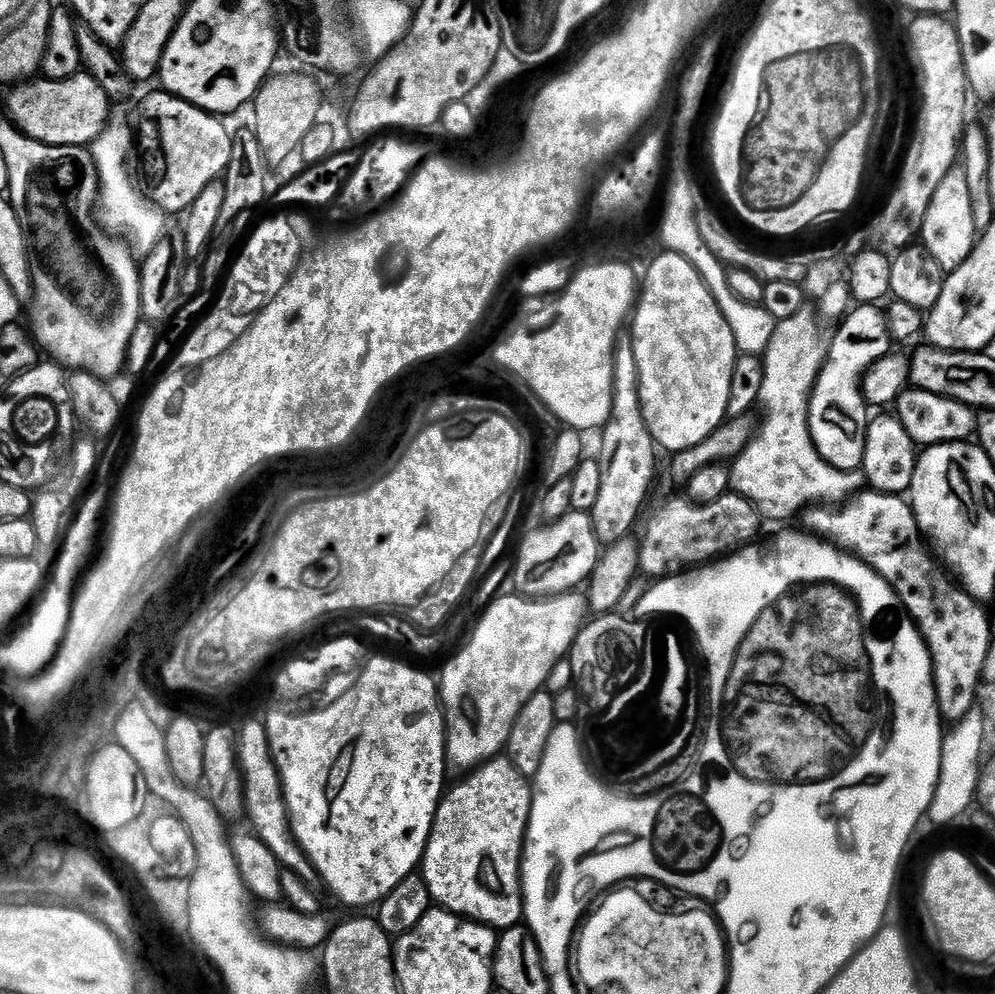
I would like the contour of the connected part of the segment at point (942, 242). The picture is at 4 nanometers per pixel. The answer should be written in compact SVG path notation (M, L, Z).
M963 167L951 168L946 178L942 178L938 190L934 190L934 198L930 198L930 206L926 210L926 218L918 236L922 247L931 254L934 262L938 262L938 266L942 266L946 274L953 272L958 266L962 266L962 262L966 262L966 258L970 258L978 239L978 221L974 218L970 182Z

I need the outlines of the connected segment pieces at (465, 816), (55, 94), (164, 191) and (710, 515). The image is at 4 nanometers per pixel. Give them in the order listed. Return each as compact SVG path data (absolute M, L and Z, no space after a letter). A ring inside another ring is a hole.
M506 758L488 760L475 769L457 788L445 791L432 833L424 848L422 875L433 901L445 912L486 924L493 930L515 928L524 920L524 889L520 882L520 862L524 858L524 838L528 834L532 789L529 777L523 776Z
M77 74L64 80L36 78L11 89L7 111L25 136L50 146L78 148L91 145L109 127L109 96L96 80Z
M158 90L158 92L152 92L144 100L144 109L140 112L140 121L137 122L136 128L134 127L135 135L138 137L138 148L140 144L140 172L144 175L144 192L149 196L151 203L155 205L161 213L169 214L168 212L181 212L181 214L187 213L193 202L198 198L198 194L202 194L202 190L206 190L206 186L210 186L210 182L221 179L228 170L228 163L231 161L231 148L233 133L228 130L227 126L223 124L225 122L219 115L212 115L210 112L206 112L194 105L189 101L184 100L182 97L173 96L171 93L165 90Z
M729 494L713 504L672 500L648 524L640 545L640 567L645 577L663 578L707 565L753 543L760 532L760 511L749 500ZM648 575L648 576L647 576Z

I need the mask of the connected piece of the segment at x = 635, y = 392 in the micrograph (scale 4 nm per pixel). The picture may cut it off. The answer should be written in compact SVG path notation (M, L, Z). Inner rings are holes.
M620 346L616 349L612 413L603 427L603 432L605 442L599 458L602 491L598 494L598 502L594 502L590 515L596 539L601 545L611 546L633 535L632 527L644 508L644 499L647 498L648 491L652 488L652 479L656 476L658 445L652 441L646 418L642 418L638 362L631 346Z

